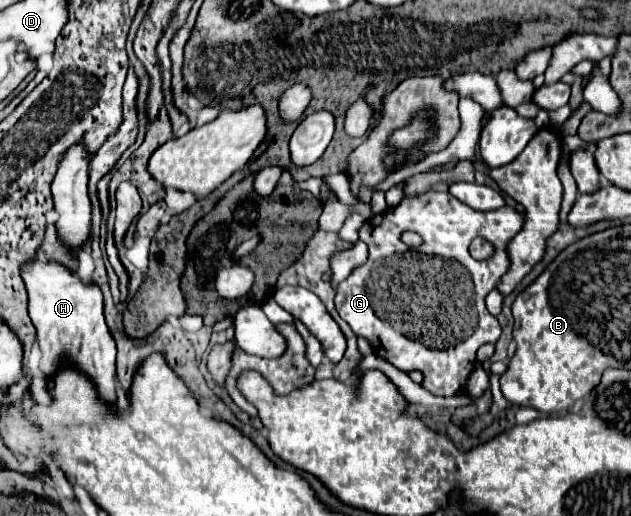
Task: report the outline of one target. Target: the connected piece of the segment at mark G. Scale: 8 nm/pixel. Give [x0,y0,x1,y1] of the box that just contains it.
[336,191,522,395]

